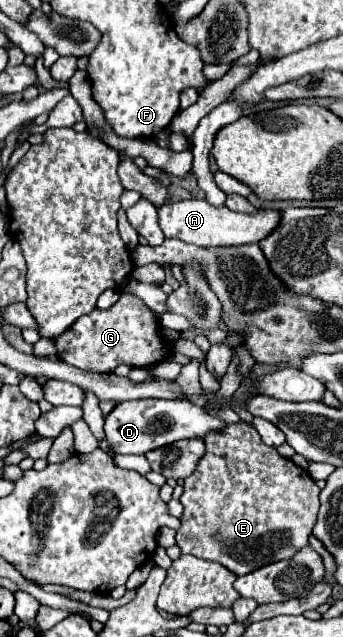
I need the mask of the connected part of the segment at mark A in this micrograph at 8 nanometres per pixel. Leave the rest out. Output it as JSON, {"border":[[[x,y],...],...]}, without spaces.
{"border":[[[180,200],[172,204],[164,204],[158,208],[158,222],[166,238],[178,238],[194,246],[238,246],[260,242],[266,238],[278,224],[276,210],[260,210],[254,216],[232,212],[228,208],[214,208],[206,200]]]}

